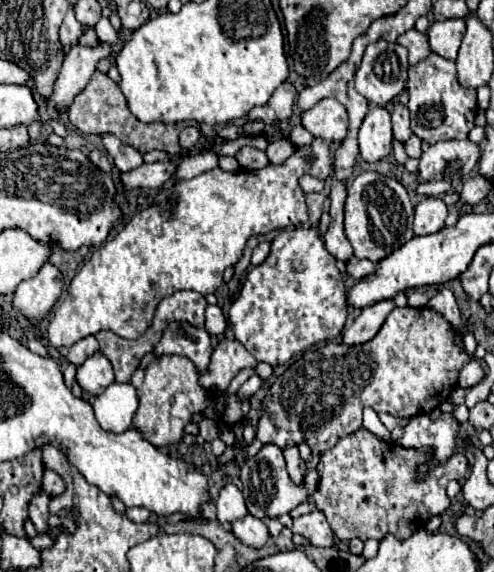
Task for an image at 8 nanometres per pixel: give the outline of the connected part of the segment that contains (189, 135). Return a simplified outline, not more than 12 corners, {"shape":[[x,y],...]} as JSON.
{"shape":[[198,128],[180,132],[180,146],[192,148],[200,140]]}

